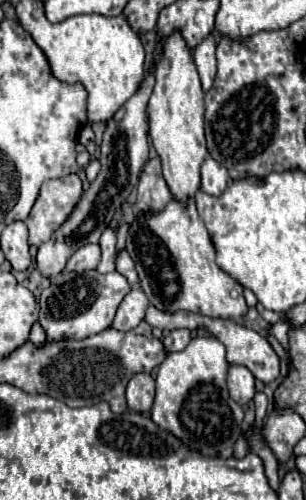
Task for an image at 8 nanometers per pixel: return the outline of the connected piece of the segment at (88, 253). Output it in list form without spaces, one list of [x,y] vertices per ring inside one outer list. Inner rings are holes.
[[[85,245],[79,251],[75,251],[71,255],[71,259],[67,261],[63,273],[71,273],[71,271],[87,271],[87,269],[95,269],[97,263],[101,259],[101,249],[99,245]]]

